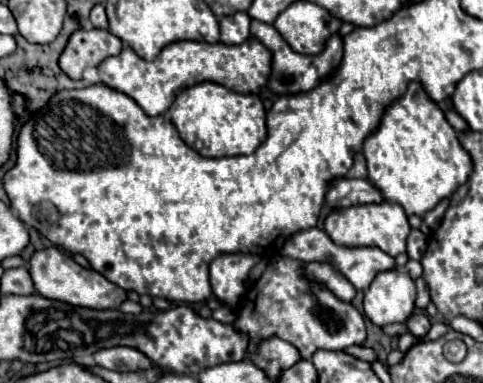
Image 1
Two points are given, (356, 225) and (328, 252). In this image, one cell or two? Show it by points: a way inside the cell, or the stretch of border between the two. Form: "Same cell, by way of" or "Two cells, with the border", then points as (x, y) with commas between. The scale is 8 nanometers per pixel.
Two cells, with the border (324, 231), (336, 245), (345, 245), (346, 247), (378, 247), (384, 253), (395, 258)

